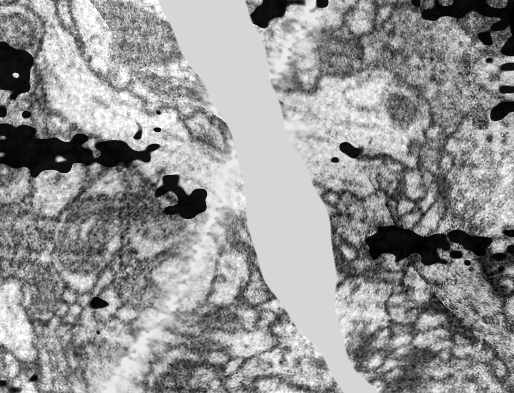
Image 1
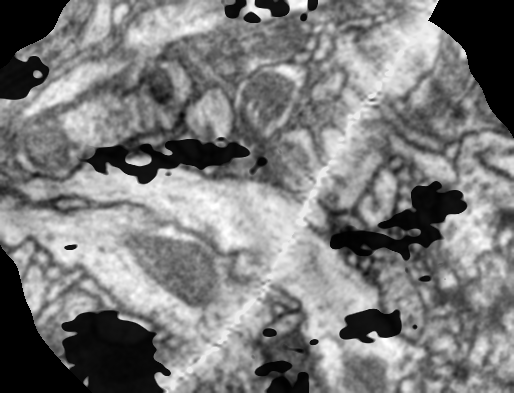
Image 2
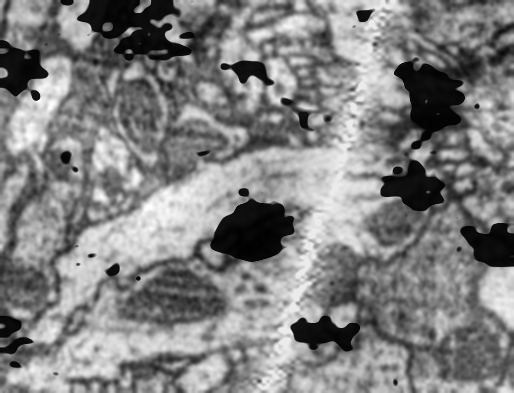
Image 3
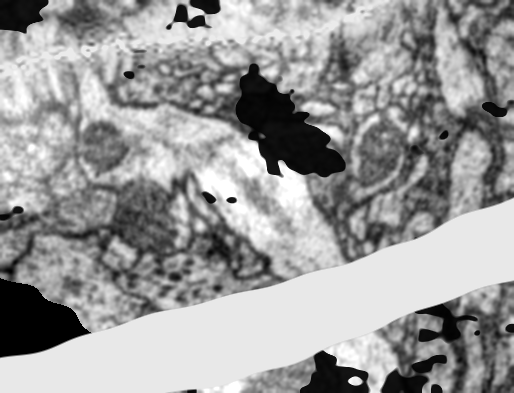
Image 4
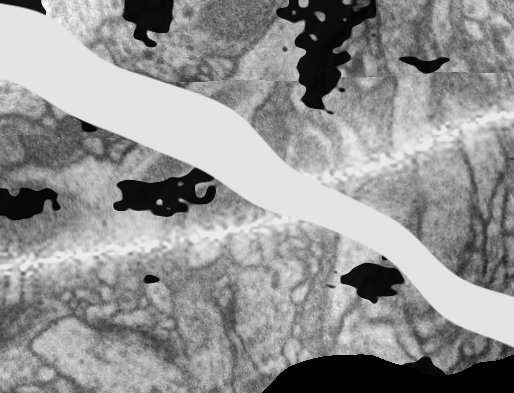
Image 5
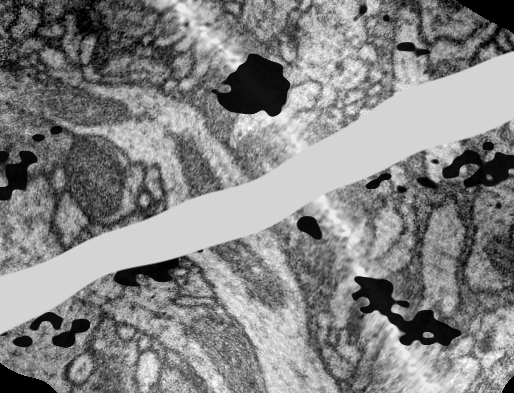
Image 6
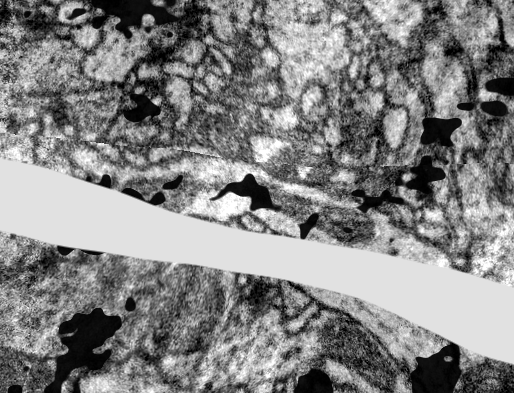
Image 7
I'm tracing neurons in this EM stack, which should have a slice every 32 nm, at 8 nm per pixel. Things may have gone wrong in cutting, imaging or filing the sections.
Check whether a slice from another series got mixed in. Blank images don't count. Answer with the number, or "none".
none

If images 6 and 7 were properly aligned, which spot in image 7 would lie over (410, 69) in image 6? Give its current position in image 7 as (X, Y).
(389, 4)

